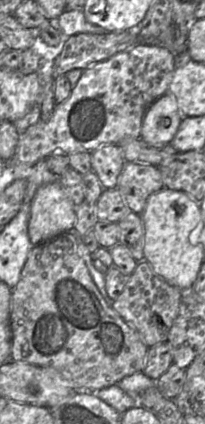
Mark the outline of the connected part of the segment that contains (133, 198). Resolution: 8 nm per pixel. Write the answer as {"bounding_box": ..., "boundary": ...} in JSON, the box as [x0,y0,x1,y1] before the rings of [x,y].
{"bounding_box":[116,162,164,215],"boundary":[[[126,162],[117,178],[116,189],[121,193],[129,210],[140,215],[148,197],[164,187],[157,166]]]}

